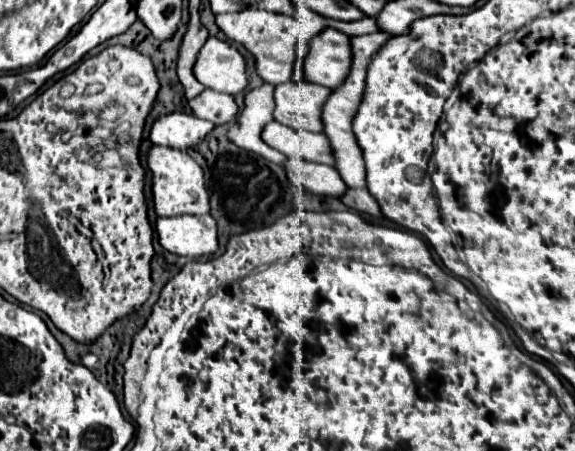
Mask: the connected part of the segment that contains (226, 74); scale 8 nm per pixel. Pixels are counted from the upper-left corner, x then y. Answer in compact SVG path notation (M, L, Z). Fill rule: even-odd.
M210 37L200 49L194 75L208 89L228 95L238 95L250 85L244 55L228 41L216 37Z

